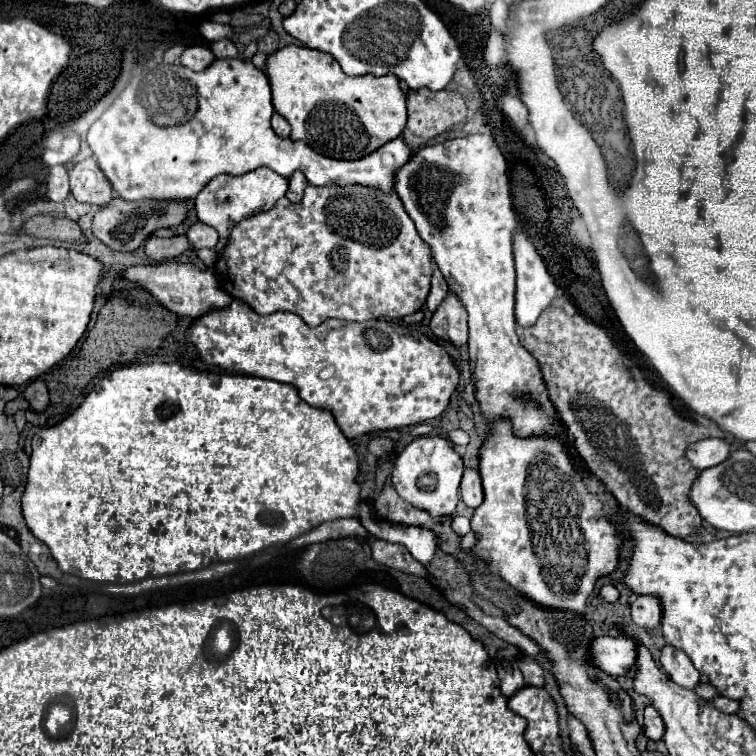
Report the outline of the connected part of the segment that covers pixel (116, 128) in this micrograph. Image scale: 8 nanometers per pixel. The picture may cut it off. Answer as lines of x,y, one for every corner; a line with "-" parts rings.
226,58
226,60
214,60
206,70
192,72
182,66
174,68
176,80
184,84
180,88
180,104
176,108
144,108
140,100
144,100
144,76
150,72
142,72
140,76
134,76
124,92
114,100
114,104
90,126
88,130
88,146
94,152
94,158
98,160
100,170
106,174
106,178
112,184
112,190
118,198
124,198
128,202
140,202
140,200
178,200
178,202
190,202
196,198
196,194
218,174
244,174
250,170
256,170
260,166
272,168
280,176
288,178
292,172
300,170
308,178
312,186
368,186
382,190
386,194
394,192
396,184
396,172
408,162
412,156
402,138
396,138
388,144
384,144
380,150
356,160
334,160
320,156
308,144
304,142
292,142
292,140
280,140
272,126
270,118
274,114
272,106
272,94
270,94
270,82
264,70
258,70
252,62
242,58

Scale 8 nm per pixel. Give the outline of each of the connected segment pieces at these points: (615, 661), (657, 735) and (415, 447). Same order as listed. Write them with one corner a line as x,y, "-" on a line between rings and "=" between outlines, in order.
594,638
590,644
590,658
596,668
610,676
620,676
634,666
636,642
632,638
=
646,706
644,710
644,734
652,740
660,740
664,736
664,722
654,706
=
424,436
414,440
400,452
392,470
392,486
402,500
414,504
414,508
426,510
432,518
440,518
456,510
456,504
460,500
462,470
462,458
454,450
450,450
448,440
440,436

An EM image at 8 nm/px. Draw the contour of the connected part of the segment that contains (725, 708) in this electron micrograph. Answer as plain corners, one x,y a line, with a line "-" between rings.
716,696
716,698
712,698
710,702
714,704
714,708
718,708
718,710
722,710
722,712
726,712
726,714
732,714
732,712
738,710
736,700
730,700
730,698
724,698
724,696

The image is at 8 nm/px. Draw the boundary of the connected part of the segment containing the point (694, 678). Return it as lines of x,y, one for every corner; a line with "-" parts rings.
672,646
662,648
660,664
664,672
682,688
694,688
700,680
700,672
694,668
690,658

